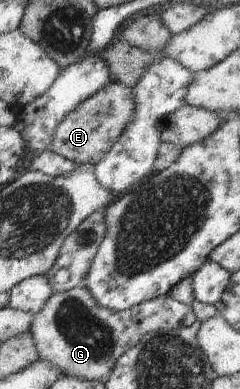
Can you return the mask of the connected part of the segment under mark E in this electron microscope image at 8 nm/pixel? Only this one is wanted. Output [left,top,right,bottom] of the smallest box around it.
[48,83,134,165]

